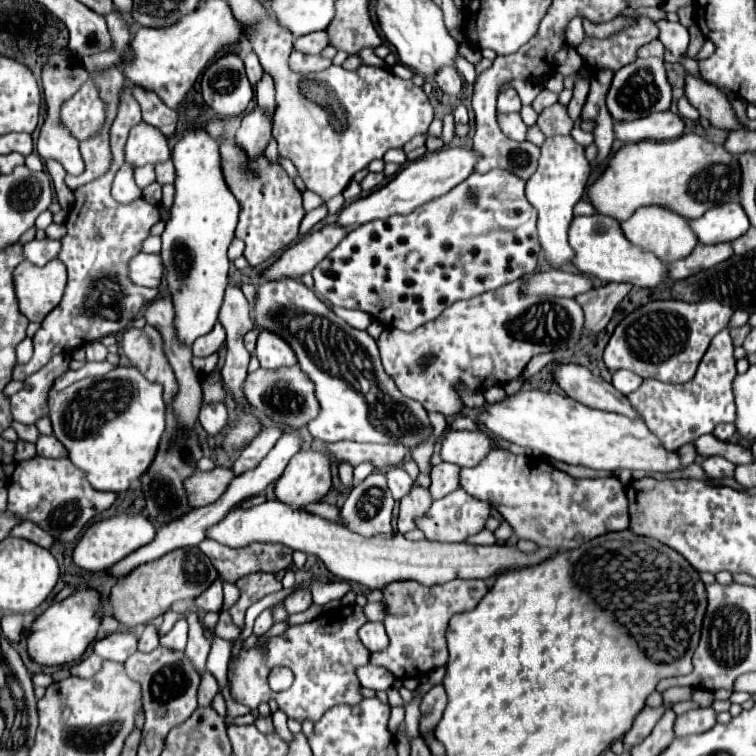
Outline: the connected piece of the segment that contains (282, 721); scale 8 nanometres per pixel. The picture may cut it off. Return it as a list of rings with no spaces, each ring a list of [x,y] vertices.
[[[276,710],[274,714],[272,714],[272,718],[274,718],[274,726],[278,728],[278,732],[280,732],[280,736],[286,740],[286,742],[290,742],[290,732],[288,732],[288,728],[286,728],[286,716],[284,716],[284,712],[282,710]]]

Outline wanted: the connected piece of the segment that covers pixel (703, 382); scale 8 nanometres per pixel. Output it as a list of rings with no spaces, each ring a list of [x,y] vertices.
[[[728,330],[718,332],[706,350],[696,376],[686,384],[668,384],[654,378],[642,382],[642,386],[628,396],[634,410],[648,424],[650,432],[656,434],[662,446],[670,452],[678,450],[686,442],[710,434],[722,422],[736,422],[736,404],[732,394],[732,380],[736,376],[734,346]]]

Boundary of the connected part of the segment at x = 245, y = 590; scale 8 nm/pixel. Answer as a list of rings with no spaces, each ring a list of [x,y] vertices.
[[[258,572],[258,574],[248,574],[248,576],[242,576],[238,582],[236,582],[238,590],[240,590],[240,598],[236,604],[232,604],[228,608],[230,616],[232,616],[232,622],[242,630],[244,628],[244,614],[246,610],[262,600],[264,596],[272,594],[272,592],[278,592],[282,590],[282,582],[276,580],[276,574],[264,574],[264,572]]]

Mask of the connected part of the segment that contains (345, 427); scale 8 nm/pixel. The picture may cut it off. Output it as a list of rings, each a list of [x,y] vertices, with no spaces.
[[[294,278],[262,282],[254,302],[254,324],[282,336],[292,346],[302,372],[312,380],[320,402],[318,418],[308,424],[314,438],[322,442],[398,442],[412,448],[430,436],[426,410],[398,392],[380,364],[376,340],[368,332],[348,326],[302,282]]]

